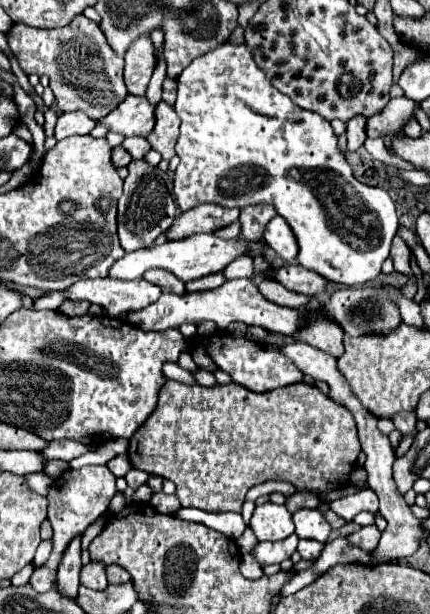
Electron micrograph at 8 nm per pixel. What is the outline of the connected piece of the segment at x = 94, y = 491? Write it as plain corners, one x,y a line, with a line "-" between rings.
107,465
69,469
53,481
53,485
49,489
49,495
47,495
47,499
49,499
49,517
47,519
53,525
53,551
51,551
51,557
47,559
47,563
43,565
43,569
39,567
31,575
29,585
33,585
33,589
37,593
47,593
53,587
53,579
55,579
55,571
57,571
61,553
65,551
65,547
69,545
69,541
77,533
83,533
99,515
103,515
107,511
109,501
115,493
117,493
115,475
109,471

